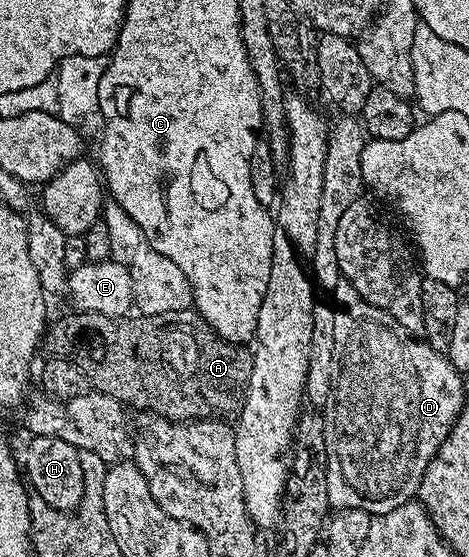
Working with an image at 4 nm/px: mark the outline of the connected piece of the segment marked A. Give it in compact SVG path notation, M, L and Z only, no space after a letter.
M189 308L182 311L164 312L163 315L141 315L141 316L123 316L119 319L109 318L103 314L97 314L91 310L85 312L69 312L63 318L58 318L54 323L47 325L44 330L44 346L47 346L54 356L69 356L73 361L79 363L82 368L82 374L87 383L95 391L106 393L114 397L116 401L121 402L126 408L135 406L138 410L151 410L151 415L165 418L167 422L192 422L204 418L221 419L223 416L237 415L242 409L242 401L246 399L246 389L250 386L250 377L252 376L252 364L254 363L253 353L245 345L229 342L221 338L208 323L202 319L202 315L197 310Z

